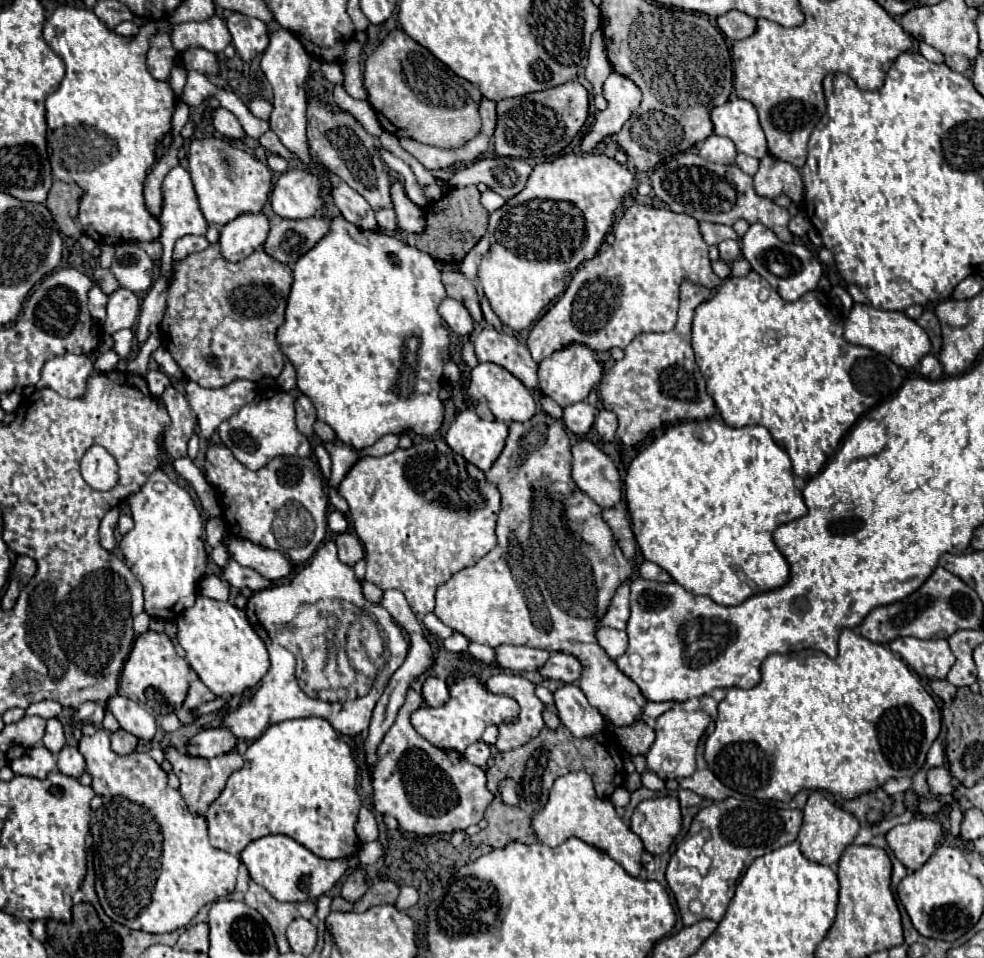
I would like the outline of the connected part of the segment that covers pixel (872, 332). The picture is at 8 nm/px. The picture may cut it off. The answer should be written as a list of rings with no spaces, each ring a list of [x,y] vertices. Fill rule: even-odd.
[[[866,304],[852,306],[844,324],[844,336],[850,344],[866,346],[892,358],[894,364],[898,364],[900,368],[916,366],[922,360],[922,356],[930,352],[928,334],[912,318],[908,318],[904,312],[886,312],[886,310],[866,306]]]

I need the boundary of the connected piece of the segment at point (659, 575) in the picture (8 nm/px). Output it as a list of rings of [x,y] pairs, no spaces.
[[[644,562],[642,566],[640,566],[640,574],[642,574],[642,578],[646,578],[646,580],[658,580],[658,582],[672,582],[674,578],[666,572],[666,570],[662,570],[658,564],[654,564],[654,562]]]

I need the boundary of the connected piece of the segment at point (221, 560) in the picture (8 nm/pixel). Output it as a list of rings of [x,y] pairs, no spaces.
[[[226,540],[220,542],[220,544],[212,550],[212,560],[214,560],[220,568],[224,568],[224,566],[228,564],[228,560],[230,560],[230,552],[228,552],[228,546],[226,546]]]

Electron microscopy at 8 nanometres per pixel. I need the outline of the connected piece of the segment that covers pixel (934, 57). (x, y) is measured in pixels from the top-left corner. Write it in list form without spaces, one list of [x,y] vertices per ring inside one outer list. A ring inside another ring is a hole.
[[[920,42],[920,54],[926,58],[926,60],[930,60],[930,62],[944,62],[944,56],[936,50],[936,48],[932,48],[932,46],[928,46],[928,44],[924,44],[924,42]]]

